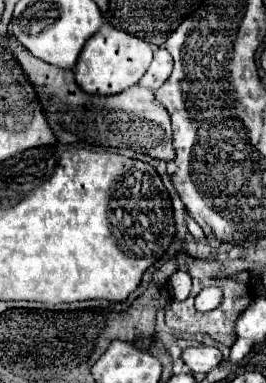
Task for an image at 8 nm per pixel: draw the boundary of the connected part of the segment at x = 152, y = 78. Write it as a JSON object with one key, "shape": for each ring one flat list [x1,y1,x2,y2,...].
{"shape":[[158,49,154,53,154,61,148,67,148,73,142,77,140,85,146,87,146,89,156,91,170,77,170,73,172,73,172,57,170,57,170,53,166,49]]}

